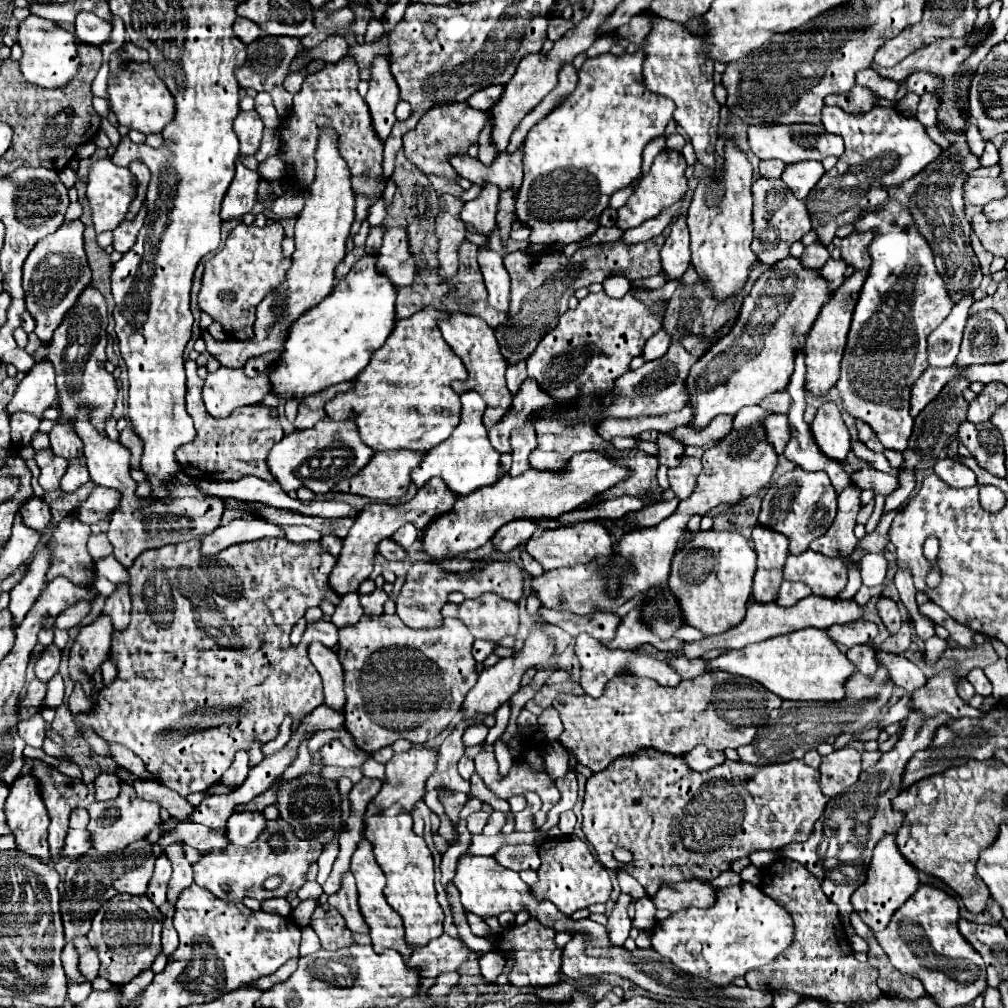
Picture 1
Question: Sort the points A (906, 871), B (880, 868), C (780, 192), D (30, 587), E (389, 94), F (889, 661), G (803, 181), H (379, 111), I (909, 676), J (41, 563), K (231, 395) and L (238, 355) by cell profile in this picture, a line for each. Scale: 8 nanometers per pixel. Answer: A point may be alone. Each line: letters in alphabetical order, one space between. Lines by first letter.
A B
C
D J
E H
F I
G
K
L

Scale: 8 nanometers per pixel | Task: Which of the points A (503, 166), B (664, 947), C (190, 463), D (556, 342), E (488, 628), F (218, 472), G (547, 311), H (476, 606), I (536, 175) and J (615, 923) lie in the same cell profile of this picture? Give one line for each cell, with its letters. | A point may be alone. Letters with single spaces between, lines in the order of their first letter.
A
B
C F
D
E H
G
I
J

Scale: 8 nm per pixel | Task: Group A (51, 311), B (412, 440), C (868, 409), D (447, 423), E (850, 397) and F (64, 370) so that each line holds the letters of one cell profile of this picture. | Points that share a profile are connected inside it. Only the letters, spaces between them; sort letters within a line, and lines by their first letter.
A
B D
C E
F

